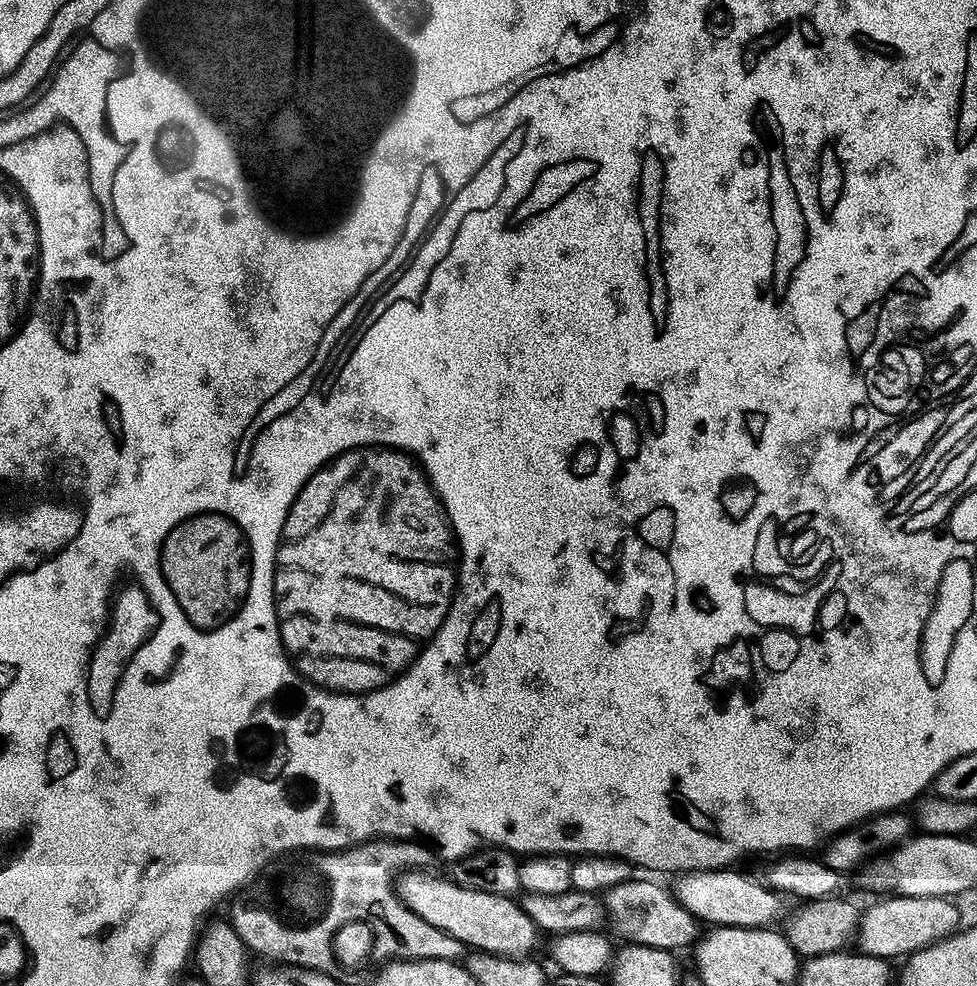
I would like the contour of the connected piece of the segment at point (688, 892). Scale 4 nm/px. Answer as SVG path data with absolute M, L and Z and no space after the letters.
M699 868L693 872L681 872L675 877L676 880L670 884L670 891L676 900L683 906L691 916L697 921L708 926L734 926L735 928L763 928L773 923L772 919L776 915L779 917L781 897L773 889L760 884L756 880L751 880L748 876L743 876L736 870L705 870Z

